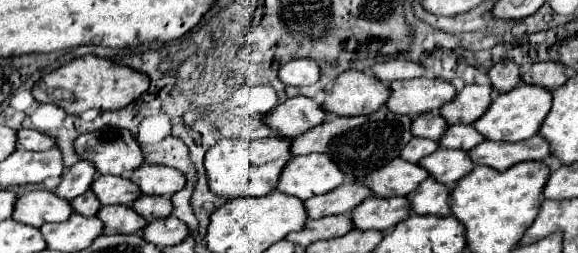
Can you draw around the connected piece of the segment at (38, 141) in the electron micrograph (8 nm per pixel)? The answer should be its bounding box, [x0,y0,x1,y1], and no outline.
[17,129,55,151]

